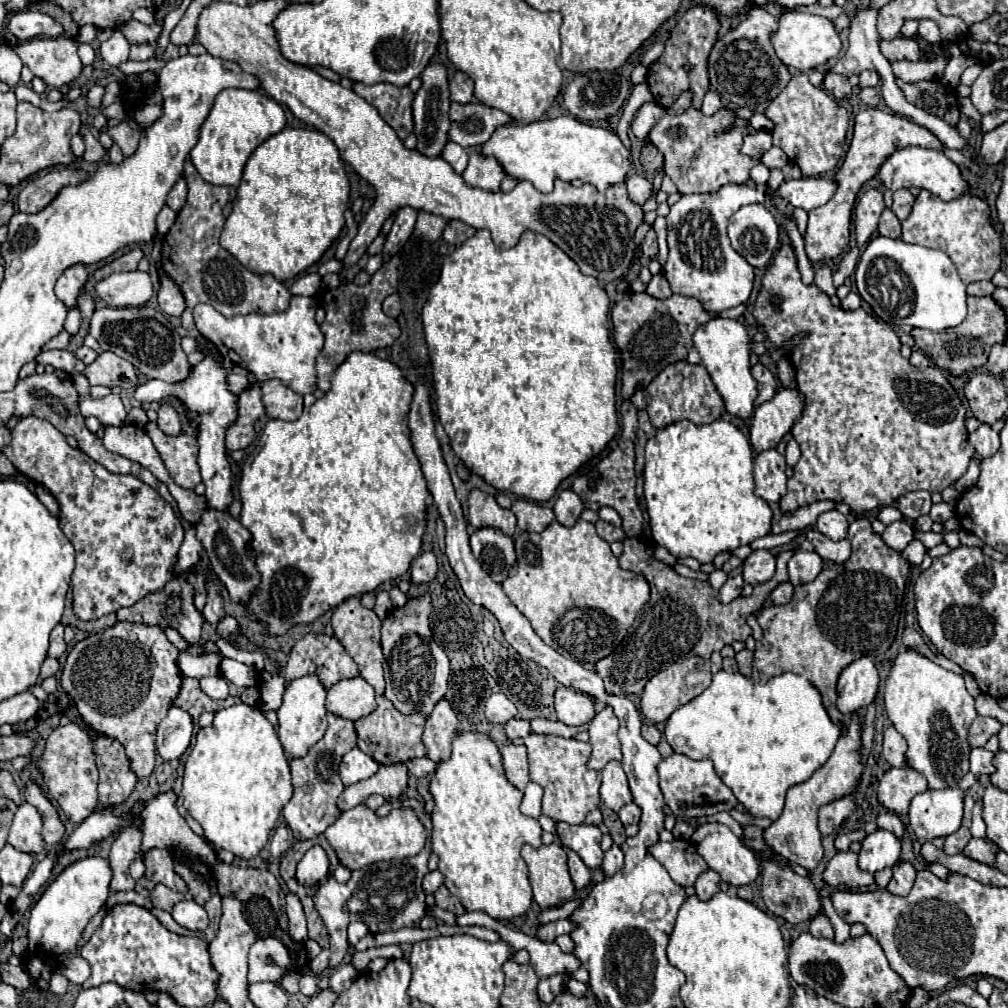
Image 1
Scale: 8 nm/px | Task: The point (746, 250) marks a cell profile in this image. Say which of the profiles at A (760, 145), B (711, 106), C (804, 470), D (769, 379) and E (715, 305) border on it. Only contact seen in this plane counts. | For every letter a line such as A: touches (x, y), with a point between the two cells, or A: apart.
A: apart
B: apart
C: touches (772, 258)
D: apart
E: touches (729, 238)

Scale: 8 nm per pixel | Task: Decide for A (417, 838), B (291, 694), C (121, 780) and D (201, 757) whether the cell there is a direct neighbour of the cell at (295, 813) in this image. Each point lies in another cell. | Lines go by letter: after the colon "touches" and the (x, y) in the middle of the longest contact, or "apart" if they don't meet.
A: touches (332, 823)
B: touches (316, 741)
C: apart
D: touches (291, 785)

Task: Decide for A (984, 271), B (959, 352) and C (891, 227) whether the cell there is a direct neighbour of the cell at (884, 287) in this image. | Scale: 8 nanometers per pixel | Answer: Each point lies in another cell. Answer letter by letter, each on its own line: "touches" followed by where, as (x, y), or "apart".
A: touches (942, 252)
B: touches (950, 327)
C: touches (887, 236)

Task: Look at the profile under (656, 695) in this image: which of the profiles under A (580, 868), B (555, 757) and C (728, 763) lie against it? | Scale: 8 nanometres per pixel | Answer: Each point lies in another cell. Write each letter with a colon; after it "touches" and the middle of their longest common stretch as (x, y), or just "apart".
A: apart
B: apart
C: touches (692, 699)

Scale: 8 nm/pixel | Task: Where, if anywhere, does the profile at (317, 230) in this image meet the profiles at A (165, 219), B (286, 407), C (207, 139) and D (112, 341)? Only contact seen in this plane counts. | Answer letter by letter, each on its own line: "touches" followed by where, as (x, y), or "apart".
A: apart
B: apart
C: touches (252, 152)
D: apart

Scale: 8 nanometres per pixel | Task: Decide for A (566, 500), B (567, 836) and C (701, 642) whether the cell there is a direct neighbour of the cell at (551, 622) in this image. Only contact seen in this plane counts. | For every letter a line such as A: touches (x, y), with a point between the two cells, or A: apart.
A: touches (564, 525)
B: apart
C: touches (638, 611)

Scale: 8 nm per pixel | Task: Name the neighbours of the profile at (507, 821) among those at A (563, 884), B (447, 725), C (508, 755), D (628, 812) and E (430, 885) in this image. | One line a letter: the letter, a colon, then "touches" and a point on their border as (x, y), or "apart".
A: touches (527, 867)
B: touches (451, 749)
C: touches (506, 775)
D: apart
E: touches (442, 875)

